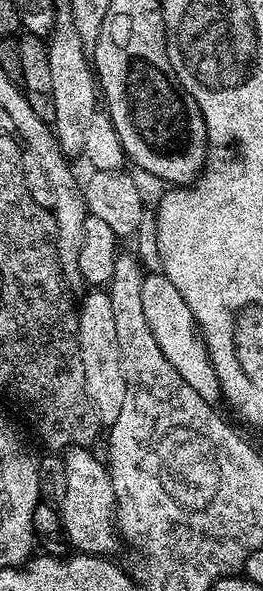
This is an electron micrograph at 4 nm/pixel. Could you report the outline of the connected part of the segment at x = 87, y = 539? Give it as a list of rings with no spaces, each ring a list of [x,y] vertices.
[[[77,452],[74,458],[65,458],[67,492],[59,500],[61,526],[68,545],[74,551],[109,556],[119,543],[115,488],[111,484],[108,465],[89,453],[93,452]]]

